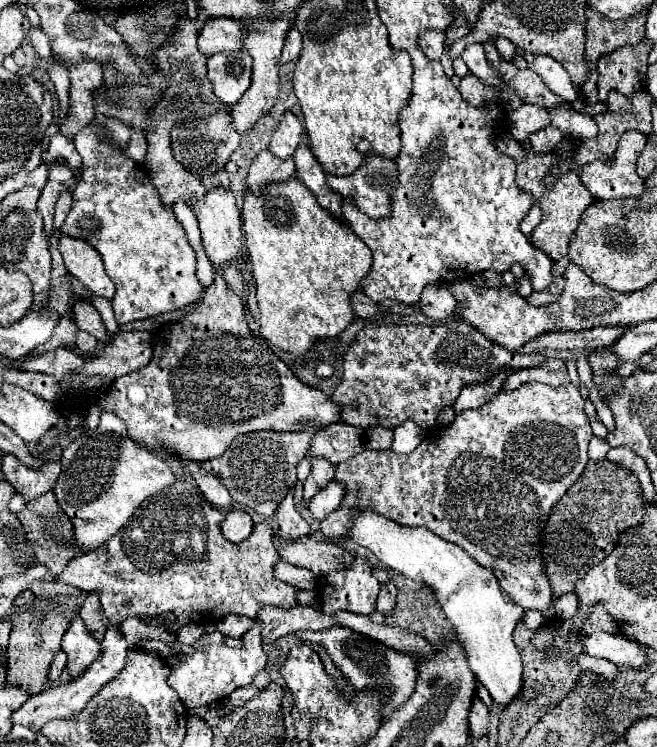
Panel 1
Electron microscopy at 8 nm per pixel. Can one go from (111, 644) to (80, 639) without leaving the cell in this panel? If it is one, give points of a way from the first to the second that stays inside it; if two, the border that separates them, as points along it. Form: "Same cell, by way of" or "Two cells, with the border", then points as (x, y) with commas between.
Two cells, with the border (68, 678), (77, 678), (77, 676), (81, 675), (81, 672), (85, 671), (85, 668), (88, 668), (92, 661), (100, 657), (101, 642)

